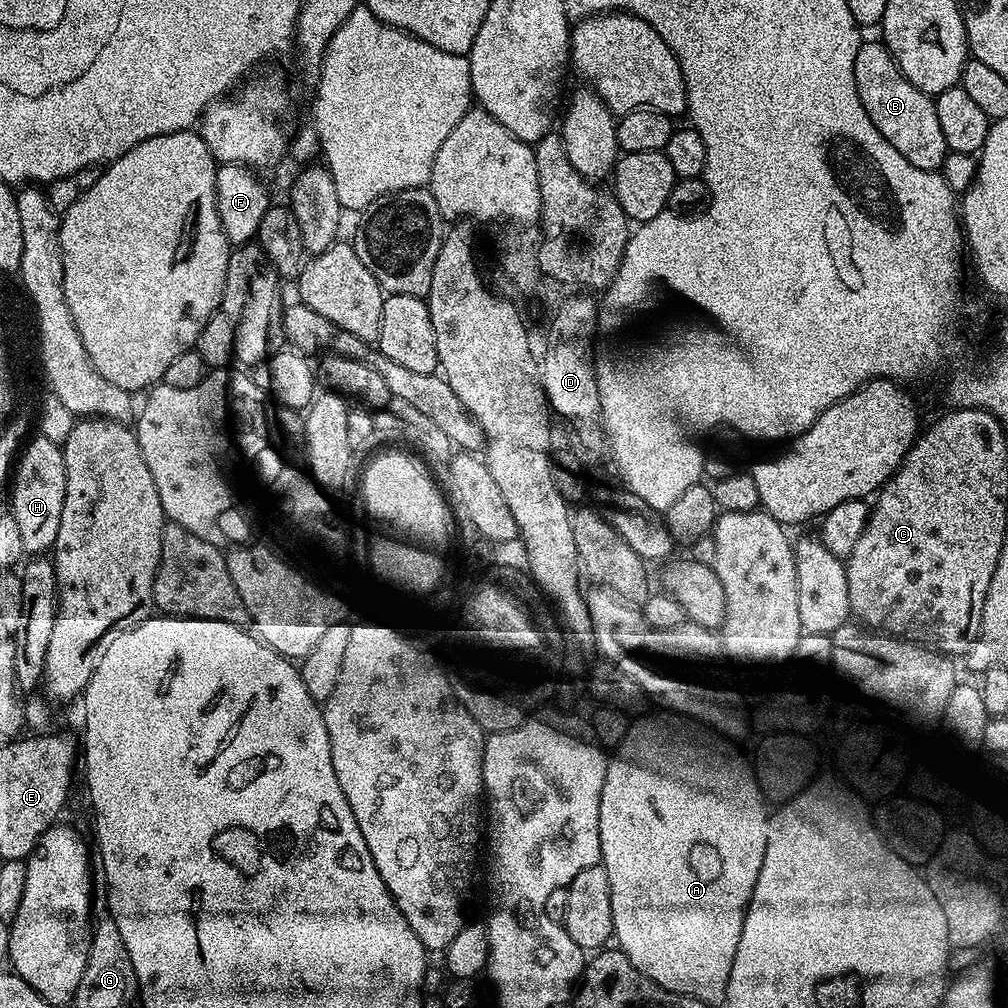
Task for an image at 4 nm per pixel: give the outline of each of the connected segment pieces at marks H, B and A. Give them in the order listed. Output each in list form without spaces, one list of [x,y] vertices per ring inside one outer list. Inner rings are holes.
[[[39,434],[33,436],[32,441],[29,439],[23,445],[14,464],[14,475],[10,480],[10,515],[14,522],[18,522],[25,553],[48,554],[55,549],[58,526],[62,522],[62,502],[66,498],[66,462],[61,445],[50,442],[50,438]]]
[[[879,39],[876,40],[869,44],[868,41],[861,43],[858,58],[854,58],[854,82],[858,86],[858,98],[862,98],[866,114],[870,114],[870,122],[878,126],[878,134],[882,134],[882,138],[886,138],[886,142],[890,142],[890,146],[894,146],[894,150],[906,158],[906,162],[918,166],[918,170],[940,172],[949,150],[938,123],[936,101],[904,77],[892,59],[892,53]]]
[[[668,718],[672,720],[644,720],[640,725],[633,727],[624,739],[624,743],[619,746],[618,751],[608,762],[606,770],[606,782],[602,786],[602,798],[600,799],[600,859],[603,863],[606,874],[610,878],[610,906],[614,914],[614,940],[619,951],[626,954],[626,958],[639,972],[646,978],[650,978],[658,986],[662,986],[671,992],[677,992],[683,996],[689,996],[695,1000],[702,1001],[705,1006],[712,1004],[723,1005],[728,995],[728,979],[730,978],[730,970],[734,966],[734,954],[738,950],[738,938],[742,938],[742,926],[746,918],[746,910],[750,898],[754,894],[754,886],[758,882],[758,870],[762,870],[762,858],[766,858],[766,838],[768,837],[768,818],[770,815],[769,805],[766,803],[766,797],[760,791],[760,782],[756,779],[756,773],[747,764],[734,749],[731,748],[727,739],[721,738],[719,735],[713,734],[711,731],[705,730],[703,727],[697,726],[692,722],[685,722],[680,718]]]

